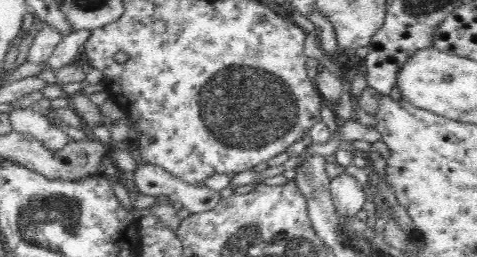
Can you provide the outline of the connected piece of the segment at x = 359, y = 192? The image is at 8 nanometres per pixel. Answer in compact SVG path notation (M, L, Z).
M343 173L330 180L330 192L337 212L345 218L352 218L365 205L365 189L355 177Z

